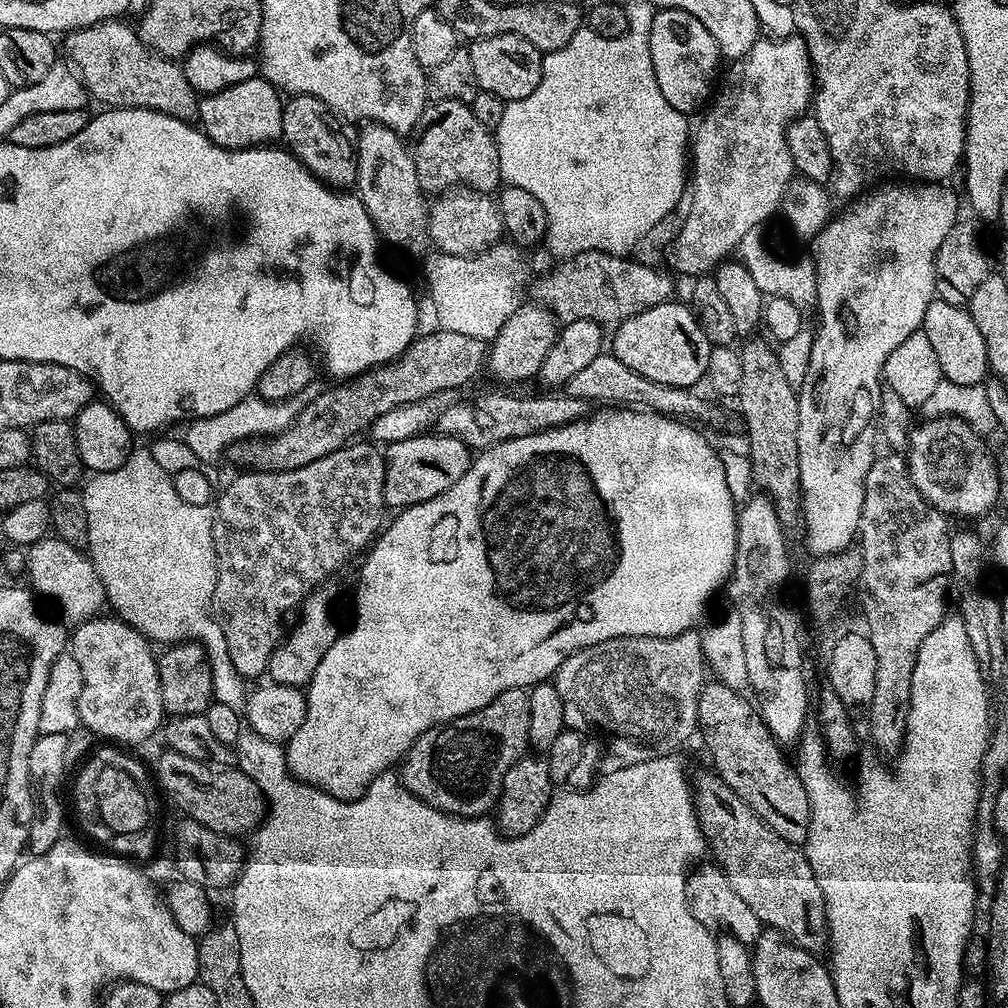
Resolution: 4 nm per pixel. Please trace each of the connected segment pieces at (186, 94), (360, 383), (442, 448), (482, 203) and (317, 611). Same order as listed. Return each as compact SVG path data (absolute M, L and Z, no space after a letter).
M120 18L104 20L63 37L63 55L65 52L69 56L89 97L101 100L101 105L108 108L145 108L170 114L170 118L195 121L200 115L200 101L190 82L186 82L183 67L175 59L153 52L140 40L139 31L124 22Z
M435 331L413 340L397 360L378 364L360 376L351 377L347 381L348 388L332 388L329 392L318 393L312 401L309 399L285 432L240 441L231 449L233 462L253 472L298 470L298 466L306 466L355 441L359 432L367 433L374 421L394 410L394 406L406 406L406 402L418 402L439 392L460 390L480 371L485 371L489 349L485 341L466 334Z
M421 434L387 445L384 458L384 503L389 509L403 510L426 502L454 486L472 465L473 453L454 436Z
M457 186L449 188L443 194L437 195L436 200L431 201L428 208L428 238L433 245L437 244L439 251L449 258L455 256L465 256L471 258L477 252L484 252L487 248L491 248L505 235L504 223L500 217L500 211L496 205L496 200L491 195L476 192L472 188Z
M332 582L312 593L301 605L296 626L292 632L285 635L280 645L275 648L268 663L267 675L269 679L280 685L290 685L294 687L305 687L312 680L314 670L322 662L325 650L335 642L338 635L336 628L336 597L340 590Z

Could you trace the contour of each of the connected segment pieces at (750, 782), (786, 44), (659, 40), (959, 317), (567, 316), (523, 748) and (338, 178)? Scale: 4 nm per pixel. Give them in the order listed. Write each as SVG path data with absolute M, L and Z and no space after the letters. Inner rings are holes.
M707 681L699 694L697 727L714 762L713 769L739 797L762 818L780 837L797 846L807 843L810 814L809 794L802 784L800 775L786 760L779 741L772 737L768 724L761 718L759 709L736 689L722 683Z
M795 34L783 38L768 38L772 40L764 39L758 38L747 54L727 65L728 73L724 72L724 81L719 81L712 109L705 114L704 121L697 128L695 125L694 139L690 144L690 184L694 206L690 206L686 226L678 230L678 238L670 242L666 253L667 267L677 277L699 278L711 273L717 264L723 264L729 259L730 254L739 249L746 234L766 225L764 223L775 212L777 215L784 202L784 191L794 179L788 149L788 125L799 116L805 115L813 103L812 61L808 59L808 47Z
M664 8L653 15L650 58L658 88L674 110L692 114L706 96L713 93L716 84L714 76L720 72L717 63L722 60L720 48L706 26L692 14L687 14L681 8Z
M934 298L930 306L926 306L922 331L926 338L930 338L930 346L934 346L943 379L963 386L985 383L990 372L986 342L982 342L982 333L978 326L974 326L974 318L968 313L967 307Z
M583 252L561 259L557 264L560 265L550 269L537 282L535 299L550 309L561 325L589 320L601 326L615 326L642 310L650 310L673 299L673 277L667 271L650 264L640 264L627 255Z
M523 688L506 690L482 710L426 730L402 761L404 788L451 816L484 818L497 807L500 787L514 762L529 751L530 702Z
M312 95L292 96L285 101L281 139L289 152L324 184L348 188L356 181L355 147L350 138L348 140L344 133L338 131L338 123L336 114L321 99Z

